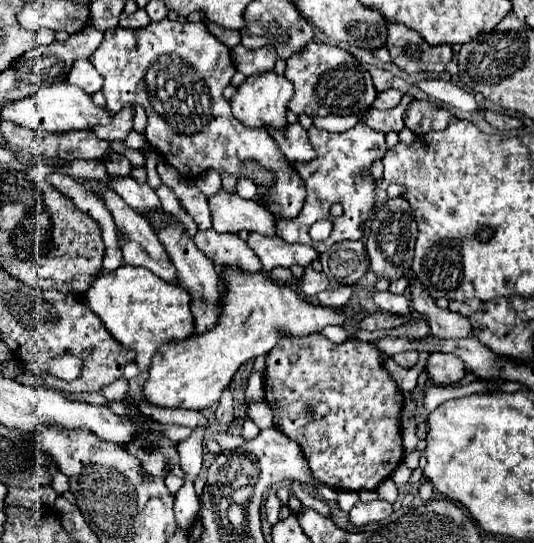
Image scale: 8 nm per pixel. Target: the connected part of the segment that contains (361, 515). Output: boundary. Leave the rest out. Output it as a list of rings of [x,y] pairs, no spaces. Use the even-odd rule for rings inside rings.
[[[373,500],[373,502],[357,502],[353,510],[349,512],[349,520],[353,526],[365,526],[371,522],[381,522],[387,516],[391,516],[393,506],[385,500]]]

